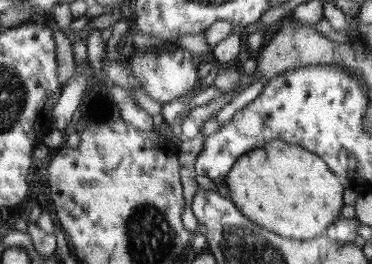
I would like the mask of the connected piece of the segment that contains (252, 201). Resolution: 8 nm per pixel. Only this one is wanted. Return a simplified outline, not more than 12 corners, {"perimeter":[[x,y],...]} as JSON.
{"perimeter":[[273,140],[225,177],[253,223],[293,240],[342,208],[327,163]]}

